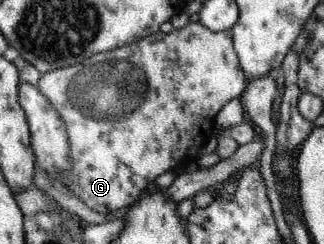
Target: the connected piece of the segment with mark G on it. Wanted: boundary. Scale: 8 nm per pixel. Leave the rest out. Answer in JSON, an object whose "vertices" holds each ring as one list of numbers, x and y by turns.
{"vertices":[[189,22,181,29,174,29,166,34,159,31,158,34,140,39,134,44,127,44,122,48,116,48,111,51,101,52,87,58,83,63,62,67,55,71,50,71,41,75,37,87,48,96,51,103,60,112,67,132,69,134,69,143,71,144,71,161,73,170,69,173,61,173,56,179,60,184,64,184,64,191,70,196,78,197,88,207,96,210,100,214,118,212,122,208,129,208,138,200,140,192,146,190,148,182,154,182,160,174,172,170,172,142,174,142,174,168,180,162,180,166,188,160,188,148,190,148,190,160,198,156,198,150,210,142,214,130,218,130,219,122,214,122,214,116,222,112,224,106,230,103,232,99,240,97,248,83,241,67,239,56,234,47,234,36,231,30,214,32,206,25,199,22]]}

